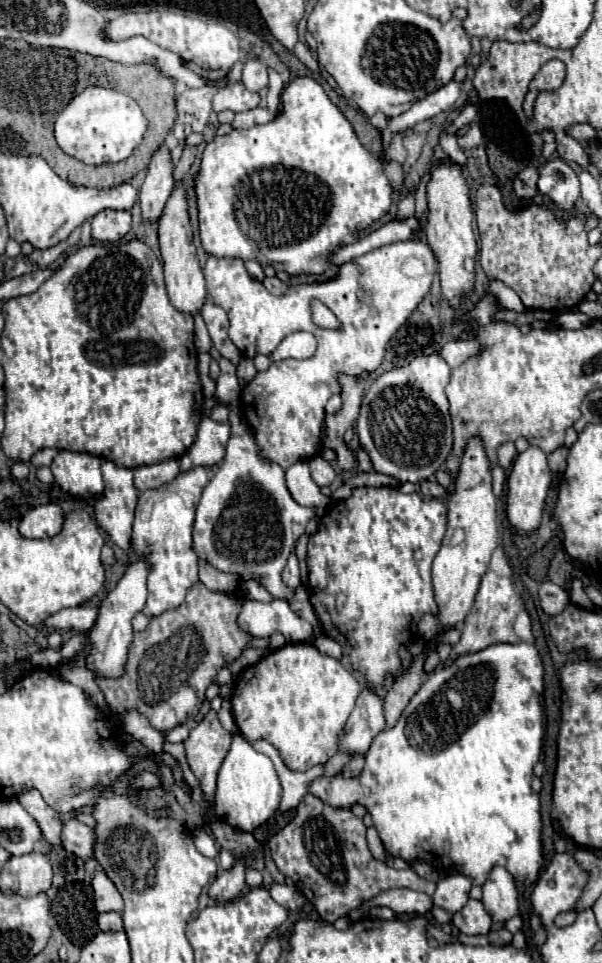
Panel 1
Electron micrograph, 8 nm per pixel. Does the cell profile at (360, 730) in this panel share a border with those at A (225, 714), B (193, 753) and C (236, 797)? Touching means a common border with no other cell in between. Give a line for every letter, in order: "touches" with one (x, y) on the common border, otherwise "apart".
A: apart
B: apart
C: apart

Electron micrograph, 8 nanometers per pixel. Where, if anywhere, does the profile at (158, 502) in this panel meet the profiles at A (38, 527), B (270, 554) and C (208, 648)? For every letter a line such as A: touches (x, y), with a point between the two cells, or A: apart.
A: apart
B: touches (194, 518)
C: touches (178, 606)

